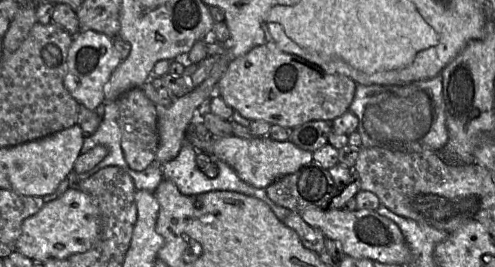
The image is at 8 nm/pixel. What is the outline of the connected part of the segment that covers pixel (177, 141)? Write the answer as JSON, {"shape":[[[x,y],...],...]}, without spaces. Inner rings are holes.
{"shape":[[[209,76],[200,86],[192,90],[189,94],[174,99],[169,107],[156,106],[159,143],[155,162],[158,164],[165,164],[177,157],[184,143],[184,138],[188,133],[188,126],[196,114],[196,110],[198,110],[203,104],[209,104],[209,100],[214,93],[213,84],[210,82]]]}

